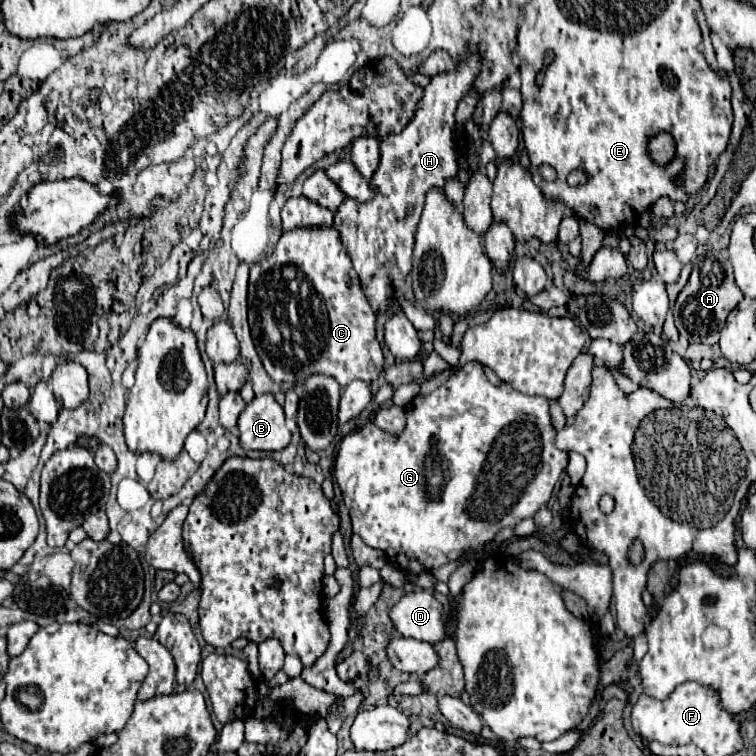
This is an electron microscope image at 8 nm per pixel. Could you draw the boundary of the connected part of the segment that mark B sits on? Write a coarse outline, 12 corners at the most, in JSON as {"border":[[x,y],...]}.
{"border":[[273,394],[255,396],[239,416],[245,450],[291,442]]}

